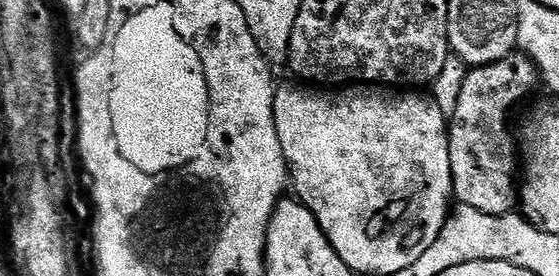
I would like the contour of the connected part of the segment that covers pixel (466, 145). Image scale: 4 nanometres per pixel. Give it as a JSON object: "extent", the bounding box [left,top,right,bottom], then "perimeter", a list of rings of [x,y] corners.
{"extent":[449,52,541,217],"perimeter":[[[522,52],[492,65],[477,65],[466,70],[459,83],[459,94],[454,109],[449,113],[449,159],[451,160],[451,188],[458,204],[468,205],[485,215],[505,217],[517,205],[517,141],[513,136],[513,125],[507,120],[515,105],[519,105],[540,84],[541,78],[535,62]]]}

